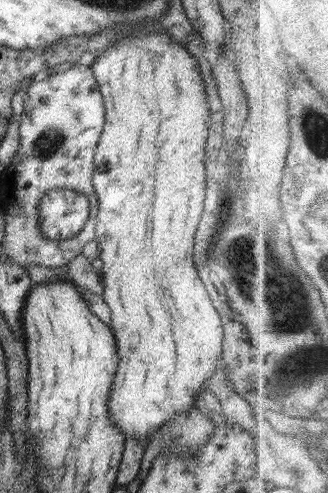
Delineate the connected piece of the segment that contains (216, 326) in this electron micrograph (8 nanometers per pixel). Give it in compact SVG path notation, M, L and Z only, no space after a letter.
M146 32L138 36L130 33L126 33L126 35L128 37L122 37L118 43L114 44L116 47L106 49L106 53L102 53L100 57L95 58L91 66L106 109L106 121L104 121L104 129L99 137L98 145L96 145L93 163L92 183L99 201L96 223L94 224L96 225L95 240L101 252L99 258L103 263L100 270L102 283L104 283L103 297L111 309L109 327L116 337L118 357L120 357L110 392L108 392L108 413L110 413L112 423L116 427L120 427L124 441L126 441L126 438L137 438L144 446L147 446L153 437L152 433L156 433L162 425L166 425L174 417L178 417L178 415L182 415L182 413L186 413L186 411L195 407L196 395L200 393L200 389L205 389L206 379L216 371L216 367L220 366L218 357L221 357L222 354L223 325L220 314L214 307L193 262L195 231L203 213L203 201L205 200L207 186L204 161L211 116L207 105L208 93L204 79L200 75L200 69L198 69L198 61L184 47L180 49L180 45L172 43L164 35L148 33L148 39L146 39Z

